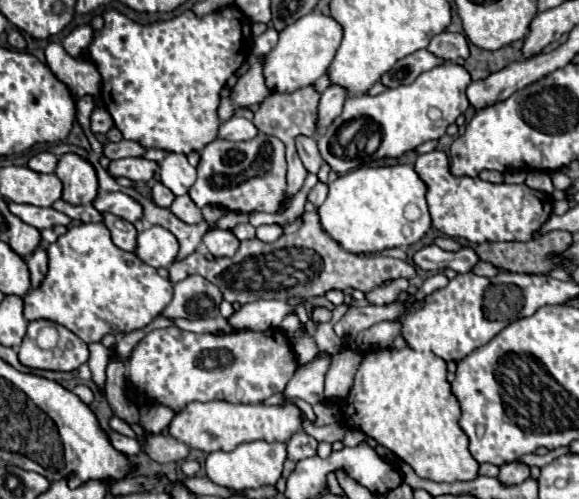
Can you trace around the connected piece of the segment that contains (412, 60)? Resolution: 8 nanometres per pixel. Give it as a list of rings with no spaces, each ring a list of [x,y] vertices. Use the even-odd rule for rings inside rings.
[[[418,50],[410,56],[398,60],[394,64],[394,68],[388,70],[382,76],[382,84],[388,86],[388,88],[396,88],[396,86],[402,86],[402,84],[412,84],[422,72],[432,70],[434,66],[440,66],[440,64],[444,64],[442,58],[434,56],[428,50]]]

